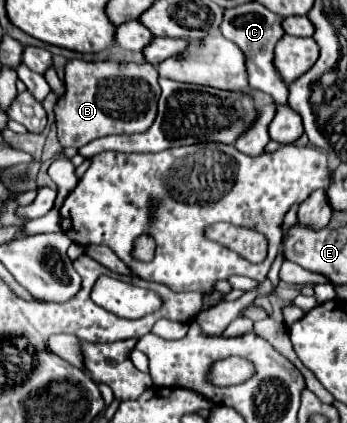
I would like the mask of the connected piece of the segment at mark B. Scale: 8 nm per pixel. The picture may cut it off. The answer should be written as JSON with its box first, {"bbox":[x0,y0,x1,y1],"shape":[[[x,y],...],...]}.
{"bbox":[55,59,161,147],"shape":[[[73,59],[65,67],[67,93],[55,105],[57,137],[63,147],[83,147],[97,137],[111,133],[143,133],[151,127],[161,95],[157,69],[149,63],[81,61]]]}

